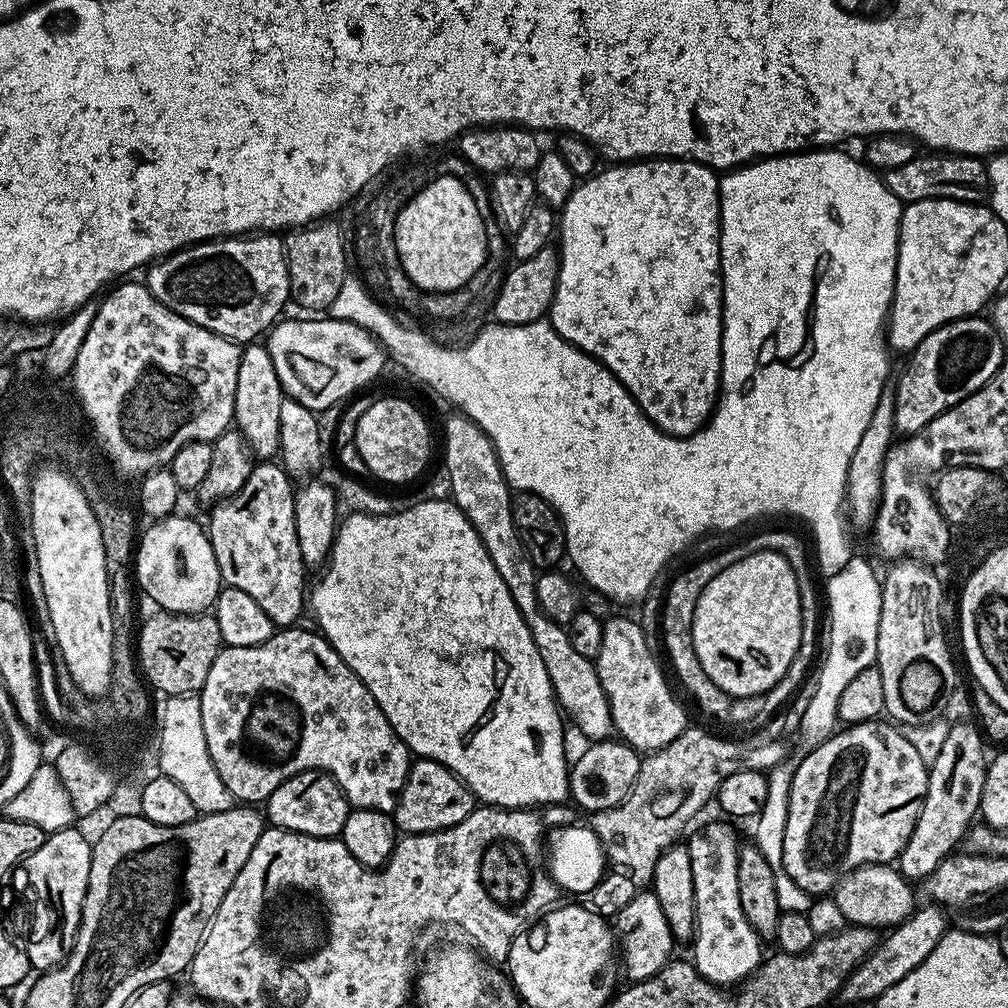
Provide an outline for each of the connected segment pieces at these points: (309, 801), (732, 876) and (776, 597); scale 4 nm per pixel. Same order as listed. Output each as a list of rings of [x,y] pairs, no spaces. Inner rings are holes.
[[[305,770],[284,780],[266,801],[266,820],[273,828],[285,828],[307,836],[336,838],[343,833],[350,805],[338,782],[329,772]]]
[[[708,824],[701,832],[694,833],[687,845],[694,874],[696,907],[696,931],[691,945],[691,959],[710,983],[717,986],[739,985],[762,963],[762,938],[756,933],[754,926],[746,922],[746,914],[742,914],[742,902],[738,902],[740,844],[735,832],[728,825]]]
[[[755,552],[726,566],[694,606],[692,641],[702,670],[734,698],[771,693],[802,642],[801,595],[802,586],[781,552]]]

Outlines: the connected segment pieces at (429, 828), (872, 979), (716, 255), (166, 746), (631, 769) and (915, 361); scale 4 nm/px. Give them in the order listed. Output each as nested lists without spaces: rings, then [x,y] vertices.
[[[420,758],[409,769],[408,780],[400,792],[392,817],[403,835],[420,835],[438,832],[462,822],[477,804],[472,791],[446,766],[442,766],[436,760]]]
[[[928,902],[928,905],[917,907],[916,911],[908,917],[902,924],[897,924],[895,928],[887,933],[888,936],[879,941],[875,950],[861,962],[856,969],[846,978],[846,982],[840,987],[838,996],[844,1000],[869,1000],[875,1002],[880,999],[880,995],[890,986],[902,982],[906,974],[922,966],[926,958],[938,946],[938,942],[949,931],[950,920],[945,909],[935,902]]]
[[[641,158],[616,162],[608,169],[581,179],[558,212],[560,269],[550,309],[550,323],[558,335],[605,364],[622,382],[649,420],[670,436],[689,436],[708,422],[720,395],[720,355],[724,329],[724,280],[720,276],[720,182],[717,173],[697,160]]]
[[[199,695],[170,696],[163,701],[164,713],[160,716],[161,770],[194,802],[197,813],[221,812],[233,807],[232,791],[225,786],[206,746],[206,734],[202,730],[202,706]]]
[[[616,738],[592,742],[587,747],[571,765],[568,786],[571,799],[576,799],[585,808],[585,813],[591,814],[618,806],[632,793],[642,756],[629,744]]]
[[[983,315],[963,316],[960,320],[951,320],[948,324],[938,326],[938,330],[934,330],[930,334],[926,334],[926,338],[922,338],[922,342],[911,353],[908,365],[904,368],[904,373],[900,376],[900,382],[895,383],[894,389],[896,394],[896,409],[894,410],[895,431],[904,436],[912,436],[916,432],[920,432],[930,422],[934,422],[934,418],[938,418],[938,414],[942,414],[947,408],[953,408],[958,402],[962,402],[970,394],[974,394],[982,386],[986,386],[986,382],[990,382],[990,378],[994,378],[994,374],[1006,362],[1006,345],[1002,342],[1002,338],[996,332],[996,327],[992,325],[991,319],[985,318]]]

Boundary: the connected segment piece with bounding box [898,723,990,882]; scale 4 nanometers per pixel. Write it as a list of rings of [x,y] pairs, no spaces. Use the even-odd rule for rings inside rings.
[[[972,724],[951,725],[938,758],[928,769],[928,785],[918,822],[898,857],[898,870],[909,882],[927,881],[944,859],[957,851],[956,843],[967,837],[968,829],[977,819],[990,760],[987,755],[984,757],[985,737]]]

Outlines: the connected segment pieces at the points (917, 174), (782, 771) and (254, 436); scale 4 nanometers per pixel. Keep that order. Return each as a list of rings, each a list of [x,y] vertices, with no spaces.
[[[932,150],[927,154],[917,154],[910,162],[898,166],[898,170],[883,173],[882,179],[890,194],[894,194],[894,198],[898,198],[901,205],[923,200],[953,200],[978,204],[990,192],[987,163],[981,157],[967,156],[961,152]]]
[[[785,762],[767,773],[768,793],[766,794],[766,806],[762,808],[759,816],[755,817],[756,837],[754,843],[758,850],[762,850],[766,862],[770,862],[770,870],[774,870],[774,886],[778,890],[778,906],[781,912],[807,912],[810,924],[813,926],[818,936],[827,935],[830,932],[840,931],[845,927],[844,915],[838,908],[835,899],[820,898],[812,904],[813,897],[790,874],[786,874],[784,863],[782,862],[782,838],[786,838],[786,814],[788,813],[788,791],[792,785],[792,776],[796,772],[796,764]]]
[[[248,342],[240,349],[238,362],[238,382],[234,386],[235,427],[248,444],[253,457],[268,462],[280,451],[280,423],[282,402],[286,399],[282,386],[278,382],[278,373],[274,371],[274,361],[270,359],[268,345],[264,342]]]

